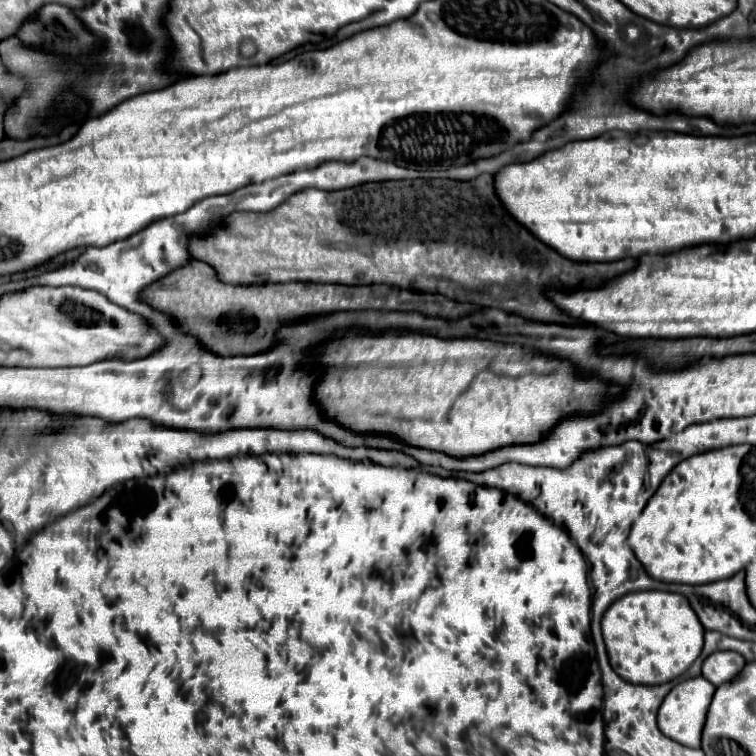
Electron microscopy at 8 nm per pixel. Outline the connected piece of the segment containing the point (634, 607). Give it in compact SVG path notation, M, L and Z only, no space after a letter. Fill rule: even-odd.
M667 591L627 593L607 609L601 631L611 667L619 677L637 685L661 685L685 673L699 657L705 635L689 601Z

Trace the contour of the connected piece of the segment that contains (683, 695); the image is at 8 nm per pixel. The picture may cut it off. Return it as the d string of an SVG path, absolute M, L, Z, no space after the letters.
M695 677L695 679L687 679L677 683L665 697L659 715L657 715L657 723L663 735L675 739L681 745L687 747L699 747L701 745L701 731L705 725L705 715L707 715L707 707L713 699L715 693L715 685L711 685L705 677Z

